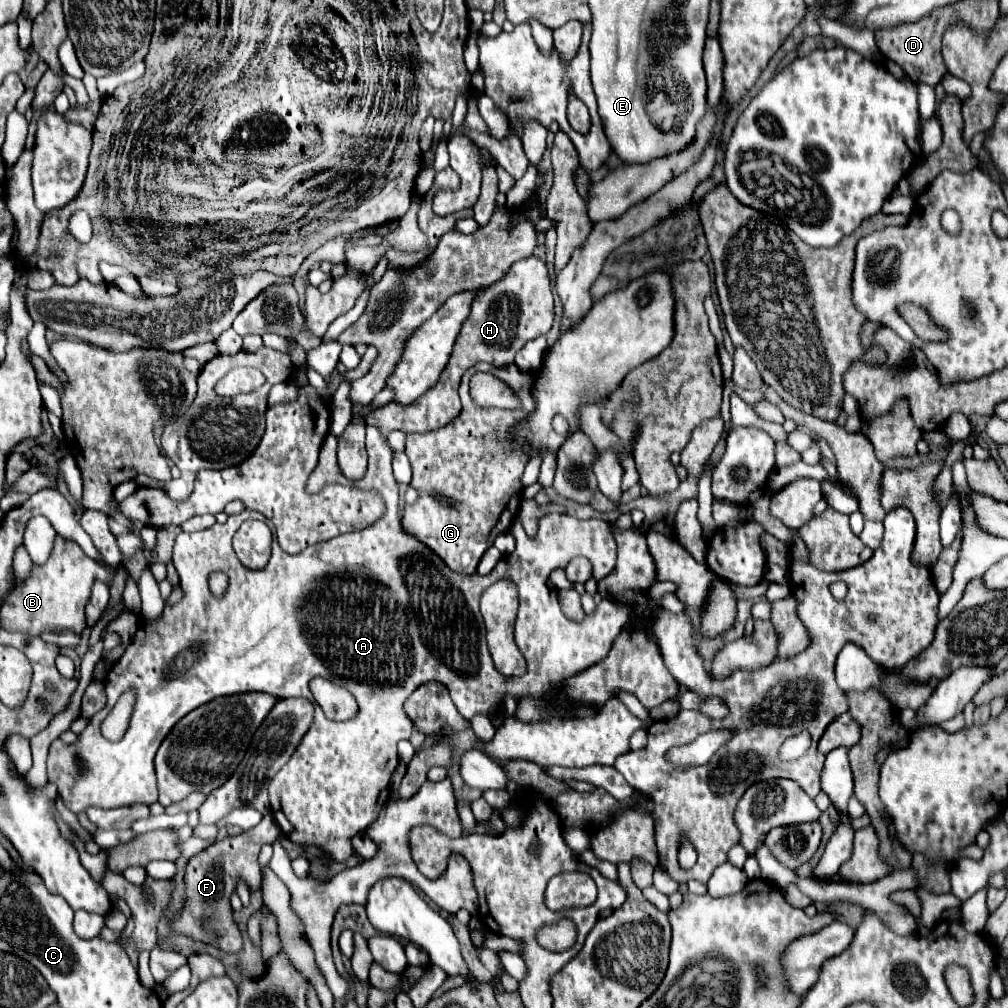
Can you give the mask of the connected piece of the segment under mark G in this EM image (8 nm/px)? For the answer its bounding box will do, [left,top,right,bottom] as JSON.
[403,388,528,576]

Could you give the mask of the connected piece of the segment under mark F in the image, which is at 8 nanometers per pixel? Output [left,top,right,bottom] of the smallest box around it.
[170,814,281,952]

